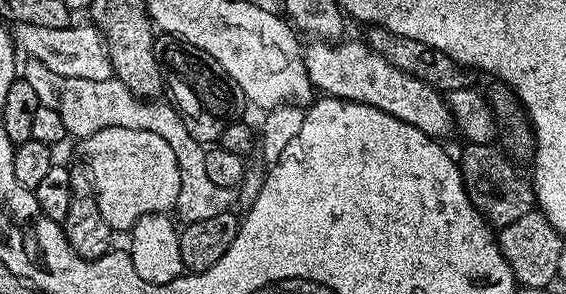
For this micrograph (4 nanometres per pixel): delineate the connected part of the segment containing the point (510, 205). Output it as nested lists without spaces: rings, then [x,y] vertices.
[[[468,142],[465,145],[464,153],[458,156],[464,189],[470,202],[474,202],[474,206],[489,224],[503,226],[510,222],[518,222],[522,214],[533,211],[536,194],[532,190],[531,179],[527,175],[519,176],[516,173],[517,165],[507,155],[504,157],[492,144]]]

